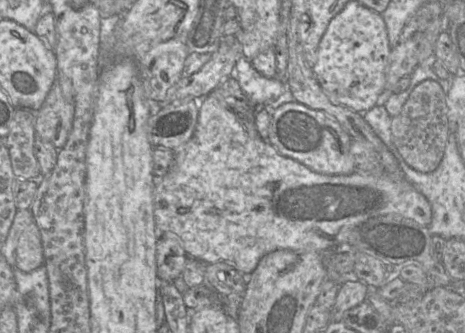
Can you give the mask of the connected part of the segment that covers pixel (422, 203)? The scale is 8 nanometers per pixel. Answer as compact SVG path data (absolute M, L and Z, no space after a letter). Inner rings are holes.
M213 95L199 100L198 121L192 137L176 151L174 161L168 172L161 178L155 178L154 185L154 219L159 235L171 235L178 239L186 254L204 264L224 263L231 265L245 276L249 276L259 261L267 254L281 249L299 253L327 252L343 249L348 245L350 233L370 218L388 214L398 214L411 219L417 224L428 226L432 219L430 203L425 196L406 178L391 179L387 174L370 175L353 172L349 175L325 175L314 172L303 164L281 155L267 140L250 137L236 119L234 112L222 105Z

